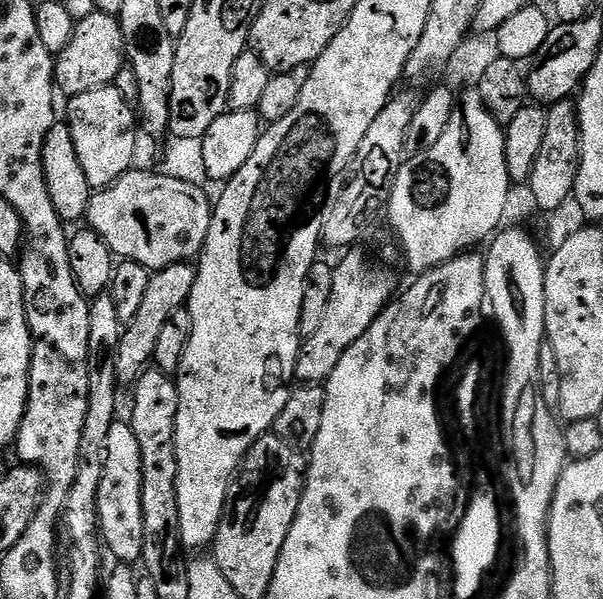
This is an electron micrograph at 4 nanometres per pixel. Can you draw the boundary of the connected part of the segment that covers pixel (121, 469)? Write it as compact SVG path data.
M122 419L115 420L112 431L108 431L108 451L104 459L104 475L100 475L100 491L98 492L98 531L103 546L110 548L110 553L118 563L141 562L144 551L144 515L140 511L140 483L142 468L140 467L140 443L136 443L136 435L132 427Z

